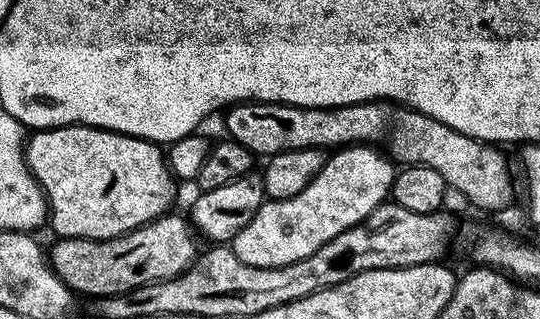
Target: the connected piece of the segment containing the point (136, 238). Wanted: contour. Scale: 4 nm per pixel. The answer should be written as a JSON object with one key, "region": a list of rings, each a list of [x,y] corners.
{"region":[[[167,214],[161,220],[156,220],[152,224],[145,224],[143,228],[138,228],[135,232],[129,232],[126,236],[118,236],[115,240],[59,239],[57,241],[59,244],[54,249],[49,249],[50,266],[56,275],[79,297],[105,298],[107,296],[119,296],[149,284],[175,280],[177,276],[184,275],[196,263],[200,251],[198,252],[198,244],[194,241],[196,232],[191,221],[187,217],[185,220],[182,216],[174,215]]]}

